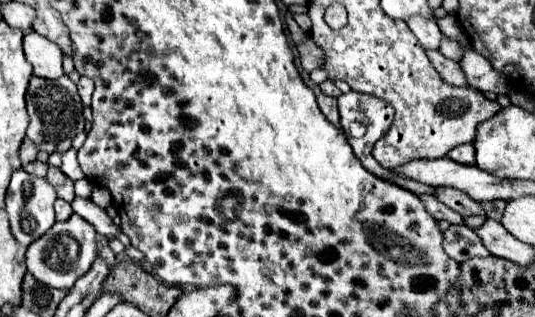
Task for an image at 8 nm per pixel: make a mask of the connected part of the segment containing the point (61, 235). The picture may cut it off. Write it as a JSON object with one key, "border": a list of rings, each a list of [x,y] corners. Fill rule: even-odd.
{"border":[[[72,215],[68,221],[64,223],[54,223],[40,239],[36,239],[28,251],[26,251],[26,267],[28,273],[34,275],[36,281],[56,287],[56,289],[70,289],[76,279],[80,279],[92,265],[92,261],[96,259],[96,231],[92,229],[92,225],[88,225],[88,221],[84,221],[78,215]],[[68,241],[76,241],[78,243],[78,255],[76,259],[68,259],[68,251],[66,251],[66,243]]]}

